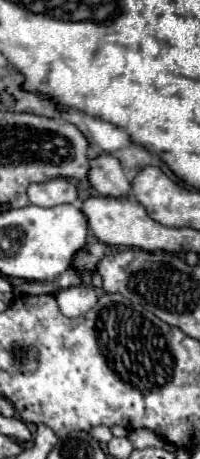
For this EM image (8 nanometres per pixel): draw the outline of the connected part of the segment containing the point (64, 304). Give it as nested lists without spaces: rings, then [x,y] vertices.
[[[77,285],[77,287],[67,287],[57,291],[55,299],[63,315],[79,317],[97,303],[97,293],[91,285]]]

